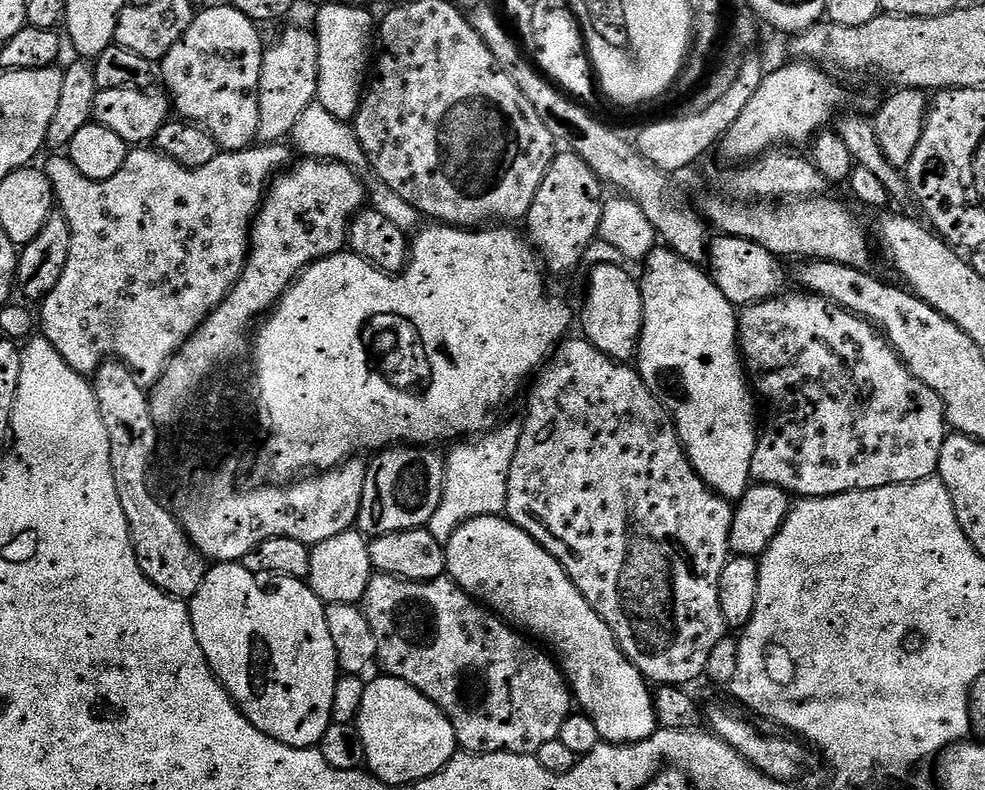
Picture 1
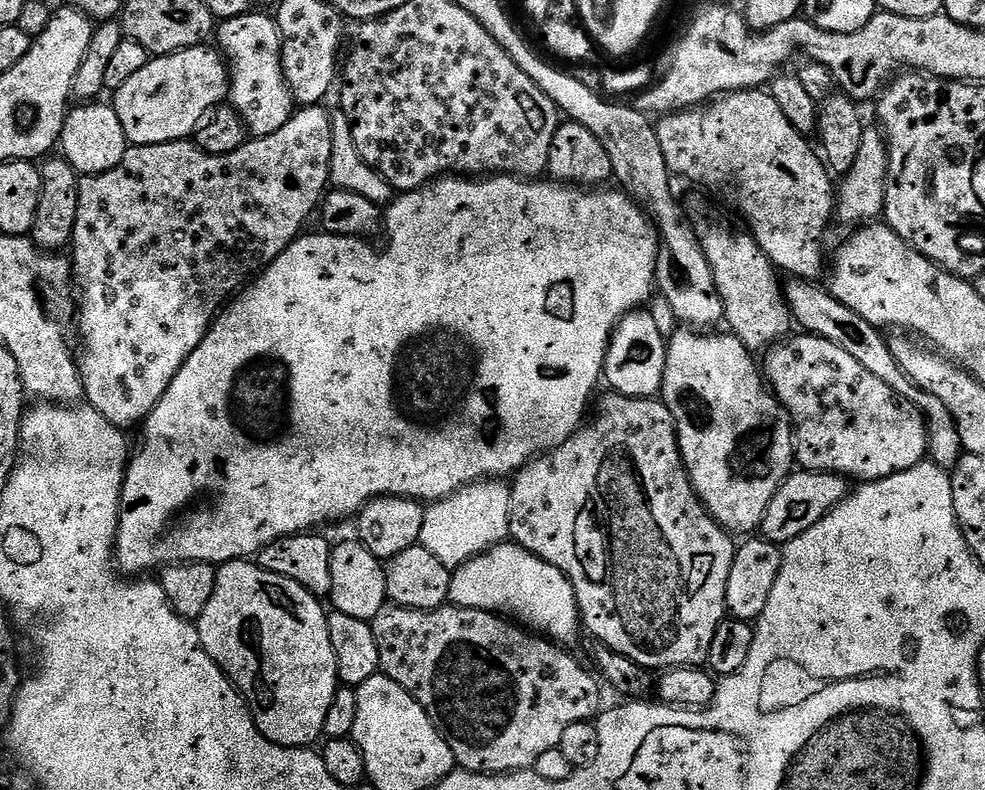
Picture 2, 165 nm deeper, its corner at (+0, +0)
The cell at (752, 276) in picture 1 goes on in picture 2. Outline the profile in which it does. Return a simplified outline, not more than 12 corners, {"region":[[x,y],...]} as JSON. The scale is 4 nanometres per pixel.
{"region":[[796,277],[785,300],[805,333],[858,358],[928,423],[928,456],[955,468],[965,451],[950,410],[898,366],[885,333]]}

